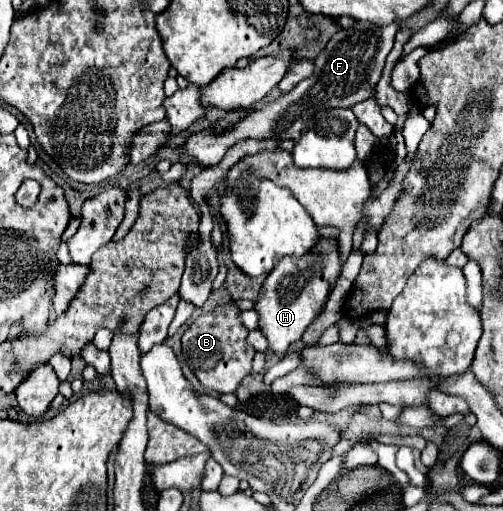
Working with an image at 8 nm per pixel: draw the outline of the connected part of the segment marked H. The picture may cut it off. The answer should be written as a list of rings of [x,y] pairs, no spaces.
[[[320,239],[316,251],[304,259],[280,259],[262,283],[260,295],[256,299],[258,329],[268,339],[270,351],[276,357],[286,355],[294,345],[300,345],[300,339],[308,325],[322,313],[330,289],[340,275],[338,263],[338,243],[334,239]]]

